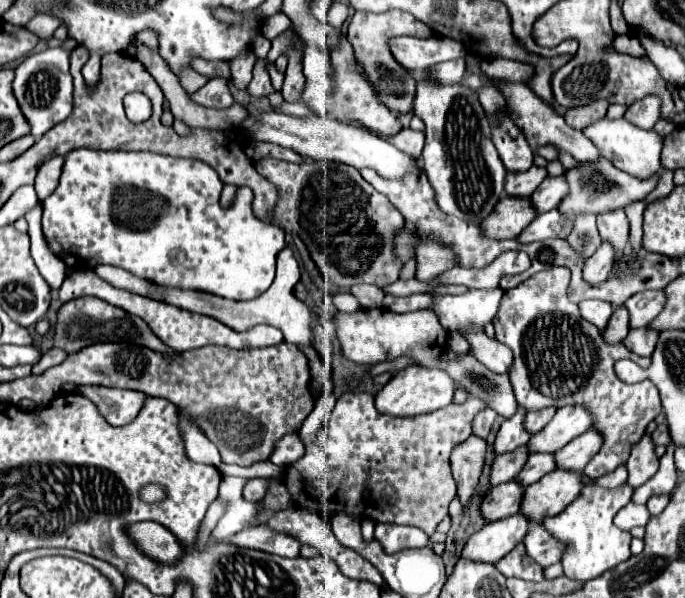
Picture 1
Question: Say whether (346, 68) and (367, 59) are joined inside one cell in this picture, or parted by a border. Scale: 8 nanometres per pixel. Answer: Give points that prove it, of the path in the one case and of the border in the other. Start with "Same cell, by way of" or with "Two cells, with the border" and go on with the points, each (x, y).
Two cells, with the border (347, 36), (348, 41), (354, 48), (357, 66), (363, 72), (365, 80), (373, 87), (377, 102), (387, 107), (396, 117), (399, 117)

